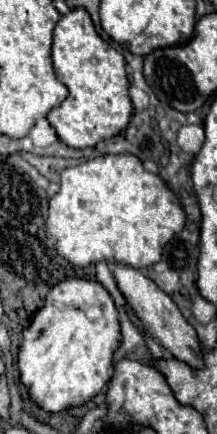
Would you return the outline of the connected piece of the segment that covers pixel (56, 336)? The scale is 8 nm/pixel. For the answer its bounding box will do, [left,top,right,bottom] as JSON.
[18,279,120,413]

